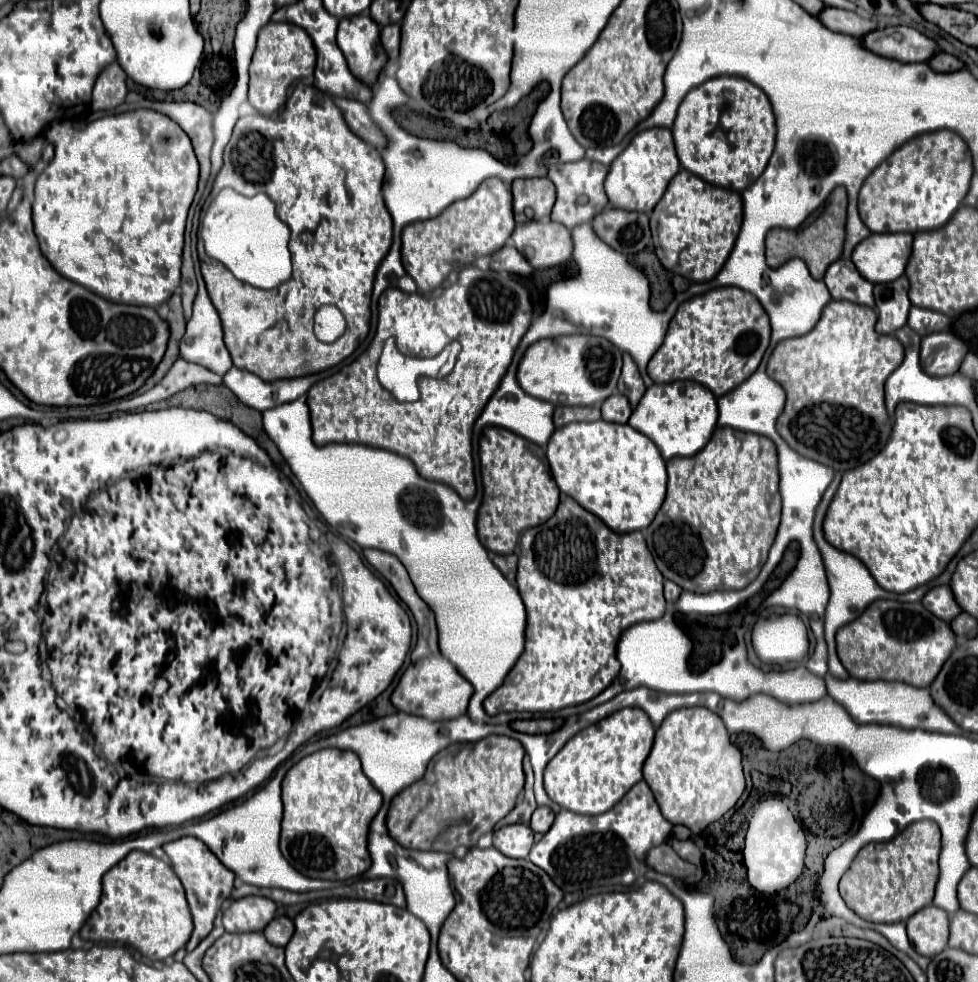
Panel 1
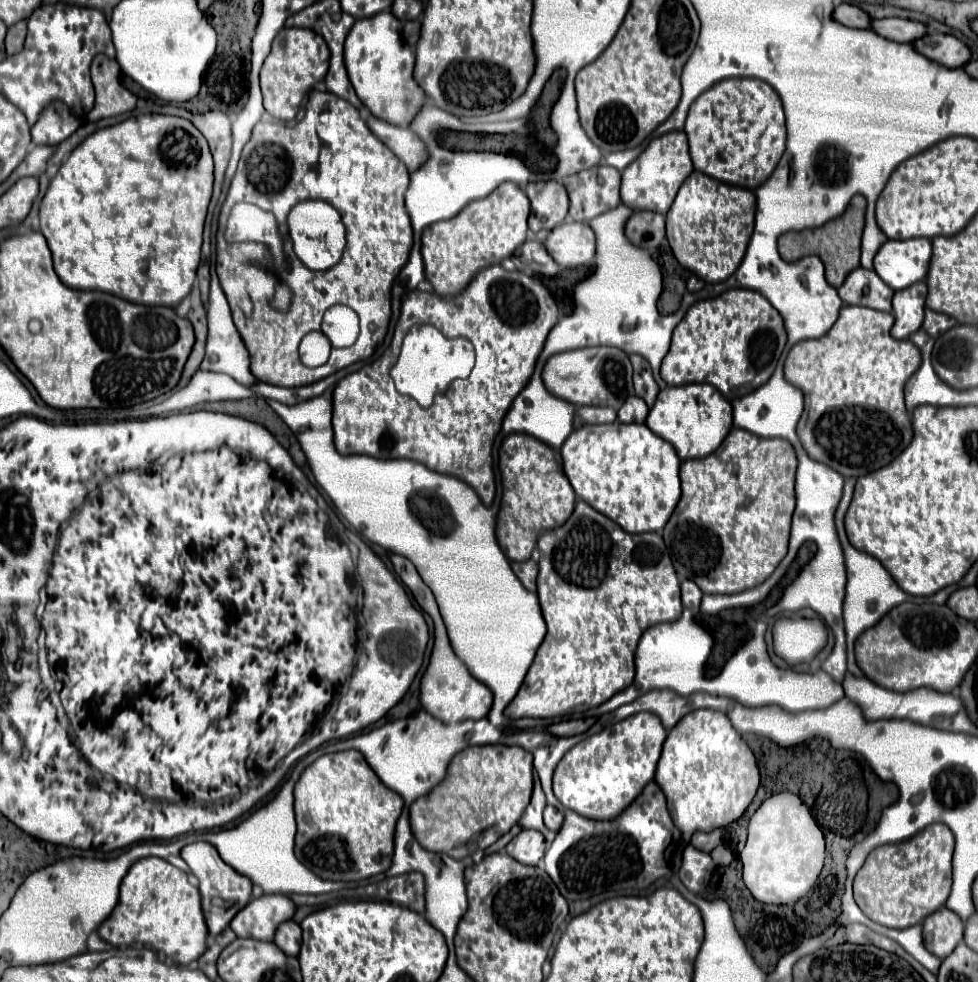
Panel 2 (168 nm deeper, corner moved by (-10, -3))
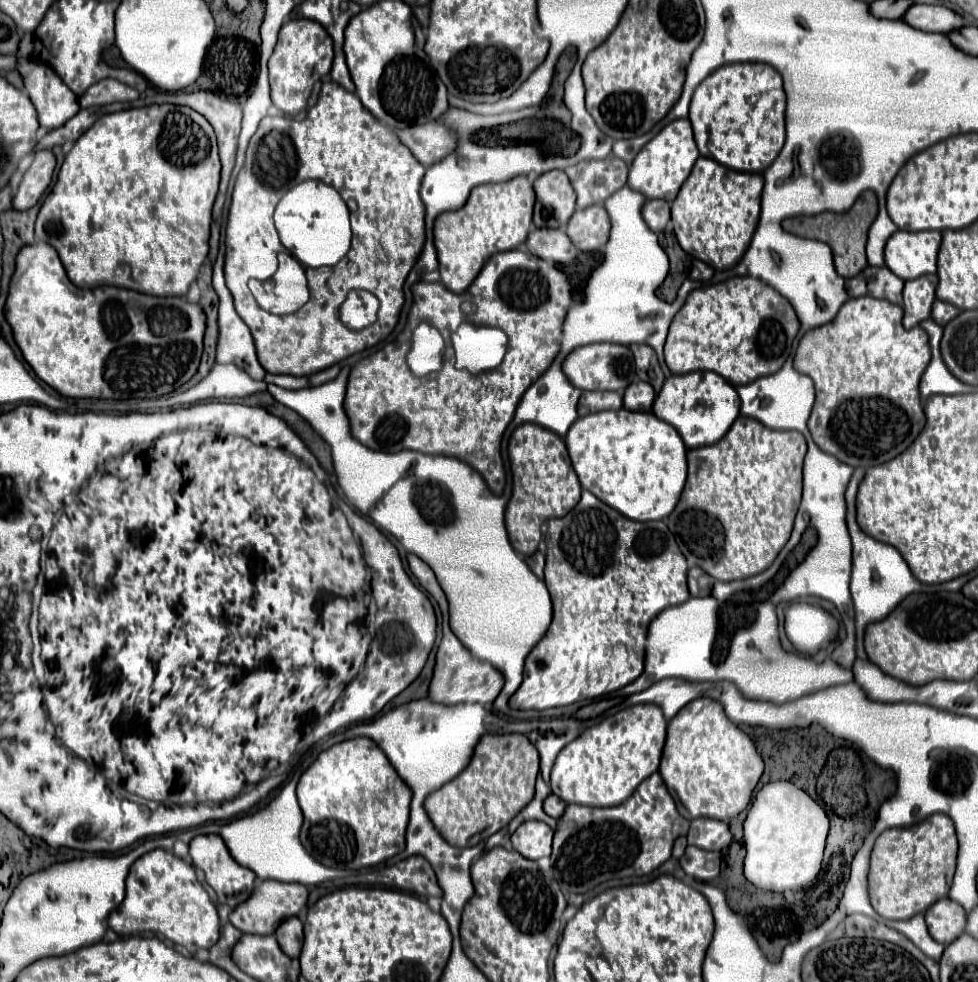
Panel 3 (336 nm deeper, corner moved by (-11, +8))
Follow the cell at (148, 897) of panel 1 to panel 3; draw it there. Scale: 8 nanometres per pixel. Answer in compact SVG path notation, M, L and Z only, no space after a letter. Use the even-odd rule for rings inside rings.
M168 850L146 852L132 864L126 878L126 898L114 912L110 912L108 926L120 936L160 932L174 944L184 946L190 954L198 948L214 946L220 936L216 906L196 880L194 868Z

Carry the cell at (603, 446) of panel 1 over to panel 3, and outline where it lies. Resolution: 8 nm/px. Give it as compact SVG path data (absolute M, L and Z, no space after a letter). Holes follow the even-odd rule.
M625 408L616 412L602 410L596 414L588 414L578 418L570 426L564 440L582 488L590 490L604 504L612 506L614 510L636 522L662 520L674 510L686 482L686 446L680 434L676 434L672 426L658 420L654 414Z

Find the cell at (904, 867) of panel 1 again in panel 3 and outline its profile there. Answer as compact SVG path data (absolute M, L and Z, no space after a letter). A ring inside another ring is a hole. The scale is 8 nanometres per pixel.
M932 814L908 828L884 830L870 856L868 894L872 908L886 920L908 920L948 896L956 868L956 830L944 814Z

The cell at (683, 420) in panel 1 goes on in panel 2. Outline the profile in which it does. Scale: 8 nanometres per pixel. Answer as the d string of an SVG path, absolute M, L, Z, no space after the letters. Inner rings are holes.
M689 383L663 389L647 415L645 425L653 433L669 441L683 461L699 459L711 455L723 443L733 427L733 409L731 403L713 385Z

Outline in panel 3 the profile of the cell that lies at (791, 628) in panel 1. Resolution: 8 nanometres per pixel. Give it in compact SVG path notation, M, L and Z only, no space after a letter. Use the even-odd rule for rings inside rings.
M796 602L786 608L786 636L798 652L816 654L836 636L838 622L822 608L808 602Z

